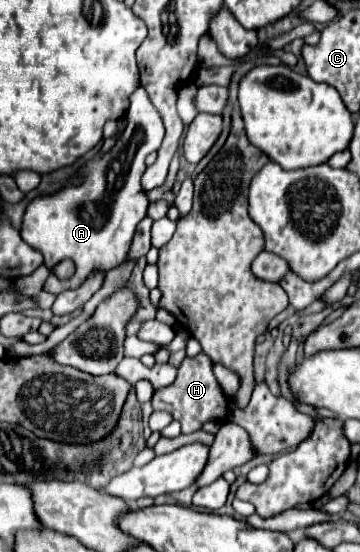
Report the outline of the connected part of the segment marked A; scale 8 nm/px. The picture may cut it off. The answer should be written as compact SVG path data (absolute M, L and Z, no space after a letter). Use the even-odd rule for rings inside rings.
M142 86L130 96L126 116L128 126L112 150L96 152L94 158L76 170L72 178L82 178L80 184L72 180L62 190L42 194L26 206L20 228L22 240L44 256L44 264L50 270L64 258L72 258L76 264L76 272L68 280L60 280L50 272L44 290L54 296L80 288L94 272L108 272L120 266L128 258L138 222L146 216L150 202L140 186L140 178L146 170L146 156L156 152L162 144L164 124Z

